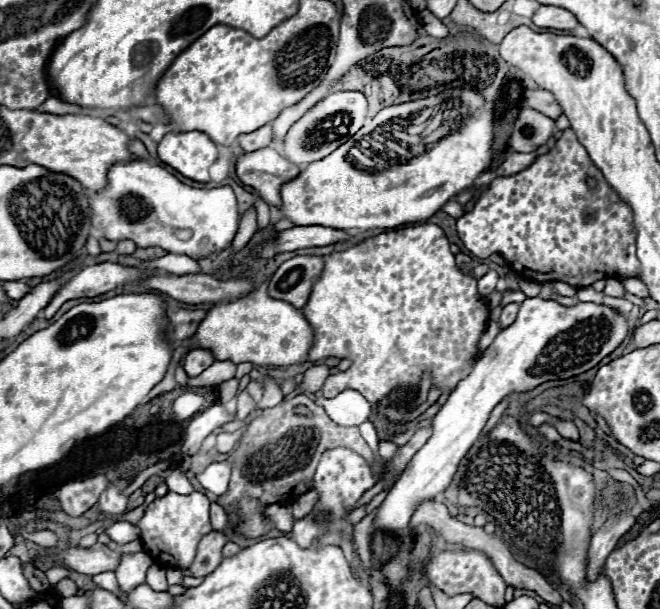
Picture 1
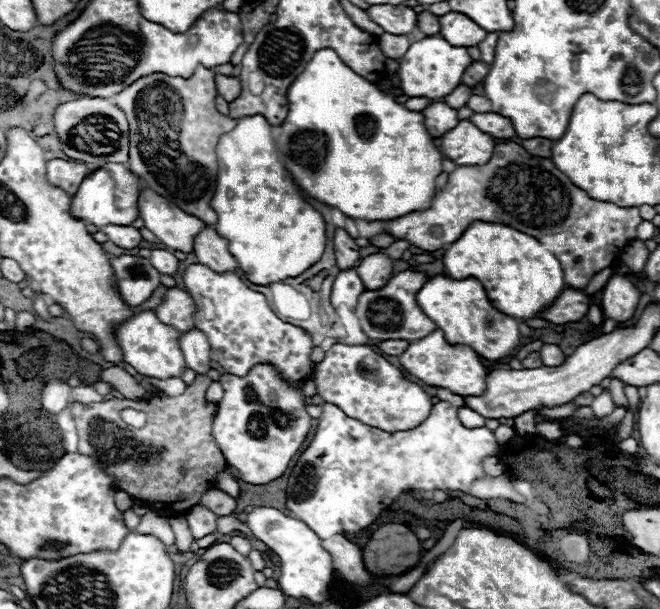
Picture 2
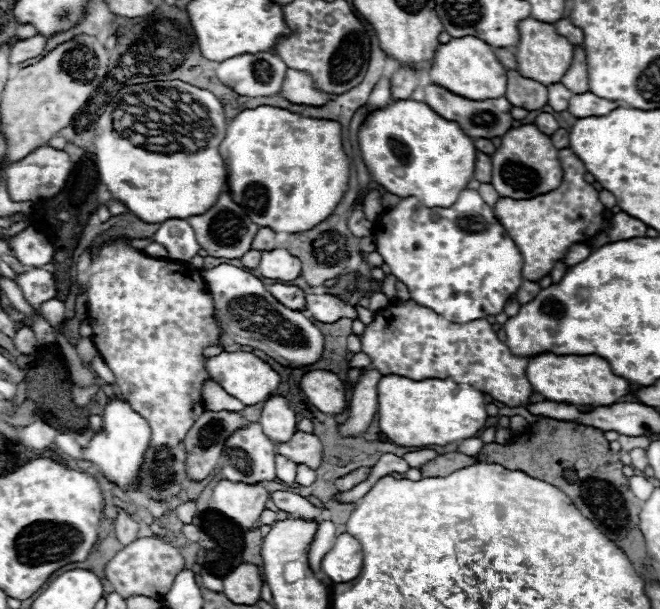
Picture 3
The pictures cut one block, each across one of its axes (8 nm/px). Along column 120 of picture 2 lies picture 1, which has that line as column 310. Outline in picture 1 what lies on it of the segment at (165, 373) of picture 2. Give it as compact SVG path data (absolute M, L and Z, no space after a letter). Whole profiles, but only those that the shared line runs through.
M268 281L246 298L214 306L200 322L198 332L192 336L198 348L212 350L216 360L230 358L234 364L252 362L258 366L292 366L308 362L308 352L314 344L314 330L304 314L284 300L270 298L267 293Z

